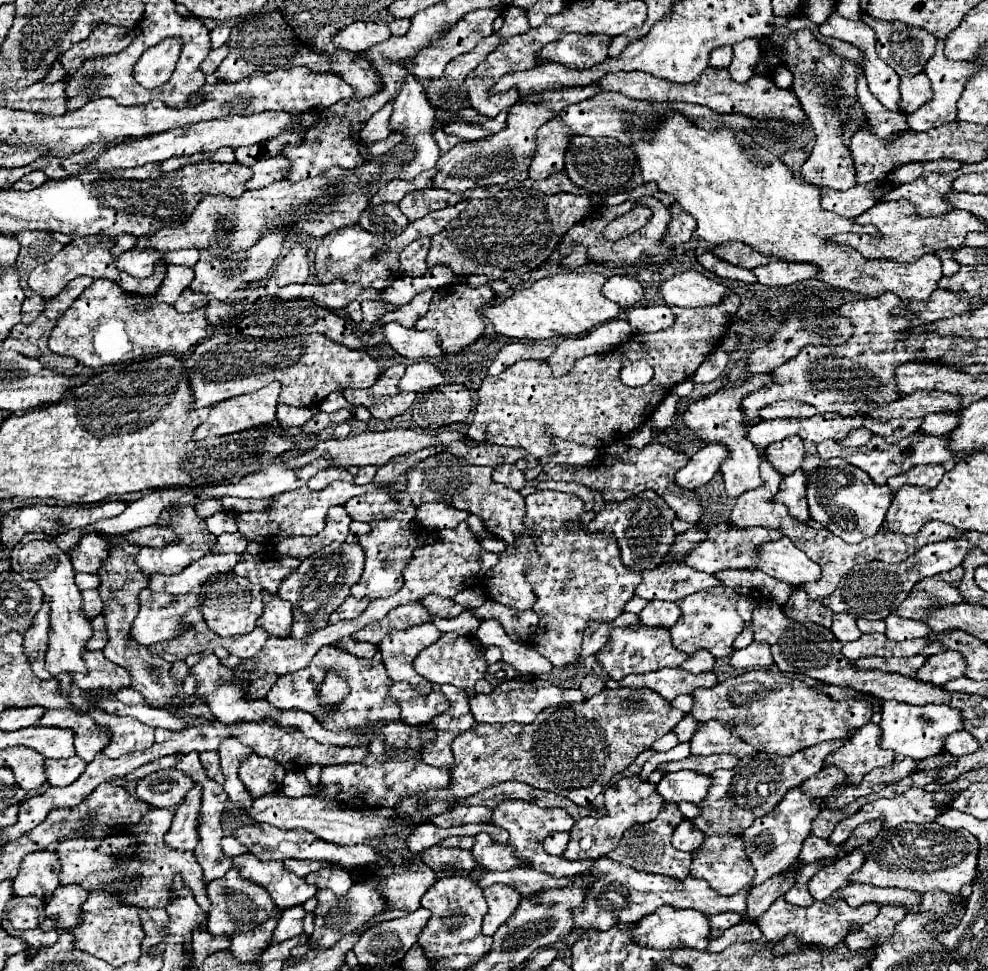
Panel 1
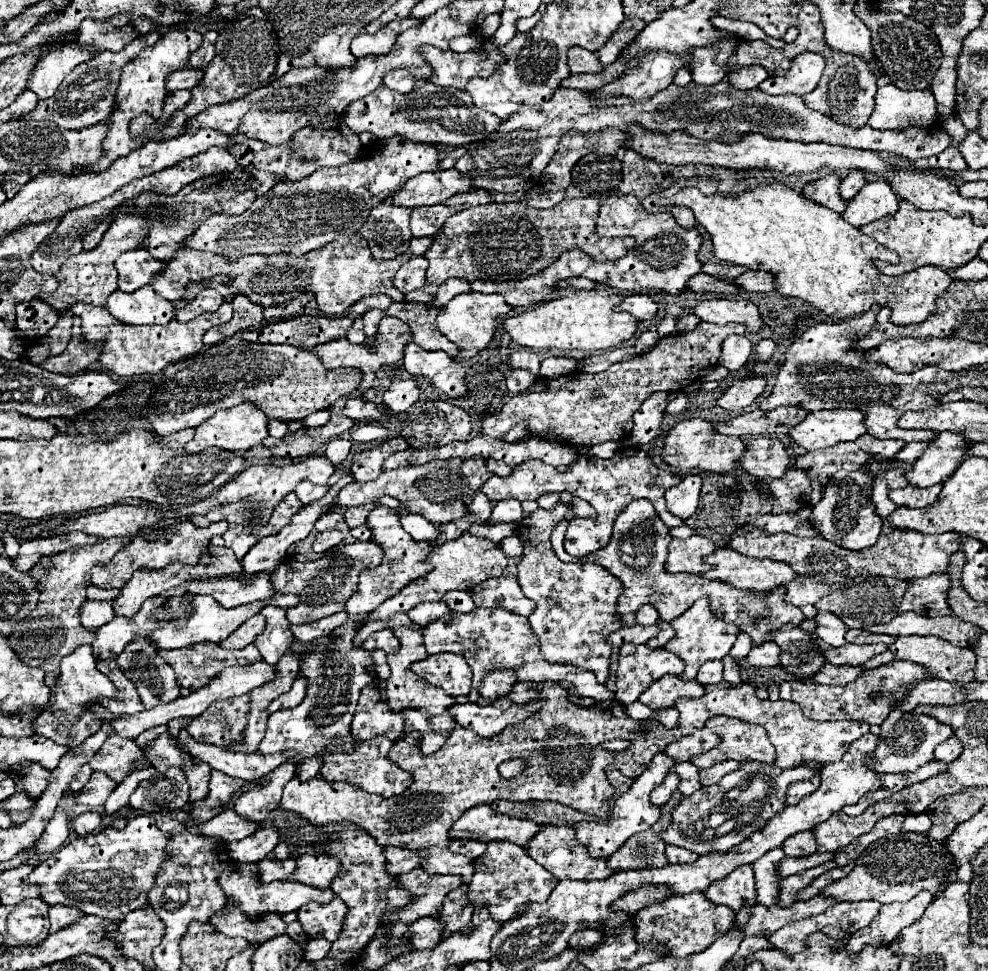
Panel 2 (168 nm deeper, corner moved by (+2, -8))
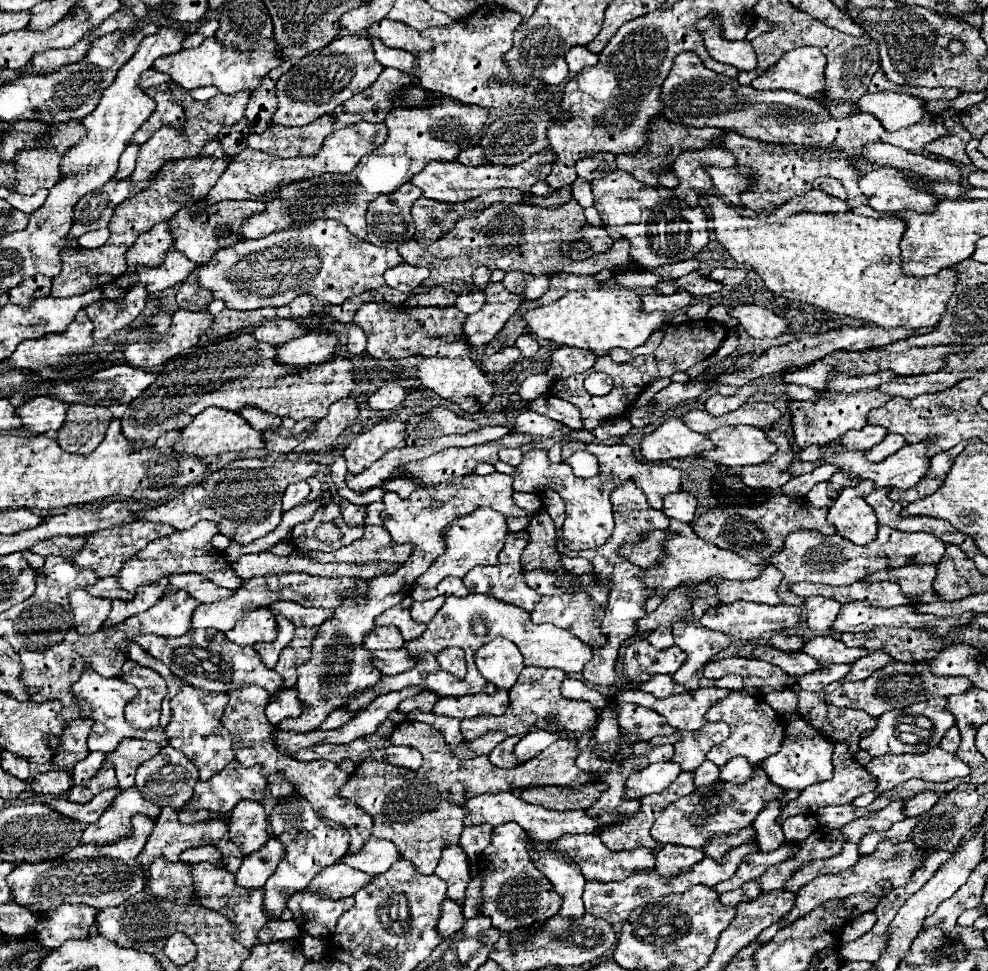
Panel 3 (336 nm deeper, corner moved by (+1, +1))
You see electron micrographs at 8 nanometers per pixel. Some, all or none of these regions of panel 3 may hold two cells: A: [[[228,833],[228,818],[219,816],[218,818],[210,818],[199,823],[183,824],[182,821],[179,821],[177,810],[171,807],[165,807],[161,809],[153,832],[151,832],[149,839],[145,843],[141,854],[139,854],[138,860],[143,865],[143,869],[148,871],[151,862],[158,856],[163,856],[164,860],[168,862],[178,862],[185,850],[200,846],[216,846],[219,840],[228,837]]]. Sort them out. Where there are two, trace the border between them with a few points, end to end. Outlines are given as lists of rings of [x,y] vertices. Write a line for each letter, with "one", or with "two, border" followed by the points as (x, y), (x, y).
A: one

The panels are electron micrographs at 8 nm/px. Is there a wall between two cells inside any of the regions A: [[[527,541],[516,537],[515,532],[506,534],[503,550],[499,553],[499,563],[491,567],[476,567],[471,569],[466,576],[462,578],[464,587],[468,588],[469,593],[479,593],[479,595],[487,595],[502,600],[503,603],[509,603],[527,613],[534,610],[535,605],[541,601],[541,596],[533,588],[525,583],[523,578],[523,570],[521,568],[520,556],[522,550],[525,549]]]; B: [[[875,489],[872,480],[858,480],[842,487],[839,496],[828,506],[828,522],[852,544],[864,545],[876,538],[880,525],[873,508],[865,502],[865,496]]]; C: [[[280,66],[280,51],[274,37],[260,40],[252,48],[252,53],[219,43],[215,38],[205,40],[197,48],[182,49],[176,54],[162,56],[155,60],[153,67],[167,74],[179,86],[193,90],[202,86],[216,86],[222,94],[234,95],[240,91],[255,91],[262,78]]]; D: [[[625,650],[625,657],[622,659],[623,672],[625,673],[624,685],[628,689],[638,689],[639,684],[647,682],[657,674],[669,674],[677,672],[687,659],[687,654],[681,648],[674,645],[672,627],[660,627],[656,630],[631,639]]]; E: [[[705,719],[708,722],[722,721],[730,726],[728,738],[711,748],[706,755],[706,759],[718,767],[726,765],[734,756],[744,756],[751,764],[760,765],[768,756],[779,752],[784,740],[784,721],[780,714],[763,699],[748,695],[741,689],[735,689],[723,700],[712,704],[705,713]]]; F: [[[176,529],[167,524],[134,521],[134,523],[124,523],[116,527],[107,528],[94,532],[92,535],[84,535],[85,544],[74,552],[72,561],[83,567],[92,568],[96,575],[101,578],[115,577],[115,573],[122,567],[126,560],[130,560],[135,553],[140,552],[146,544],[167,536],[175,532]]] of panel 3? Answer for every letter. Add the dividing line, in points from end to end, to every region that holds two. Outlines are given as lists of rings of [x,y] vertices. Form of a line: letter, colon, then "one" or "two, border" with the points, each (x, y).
A: one
B: one
C: one
D: two, border (645, 635), (645, 638), (657, 648), (673, 645)
E: one
F: one

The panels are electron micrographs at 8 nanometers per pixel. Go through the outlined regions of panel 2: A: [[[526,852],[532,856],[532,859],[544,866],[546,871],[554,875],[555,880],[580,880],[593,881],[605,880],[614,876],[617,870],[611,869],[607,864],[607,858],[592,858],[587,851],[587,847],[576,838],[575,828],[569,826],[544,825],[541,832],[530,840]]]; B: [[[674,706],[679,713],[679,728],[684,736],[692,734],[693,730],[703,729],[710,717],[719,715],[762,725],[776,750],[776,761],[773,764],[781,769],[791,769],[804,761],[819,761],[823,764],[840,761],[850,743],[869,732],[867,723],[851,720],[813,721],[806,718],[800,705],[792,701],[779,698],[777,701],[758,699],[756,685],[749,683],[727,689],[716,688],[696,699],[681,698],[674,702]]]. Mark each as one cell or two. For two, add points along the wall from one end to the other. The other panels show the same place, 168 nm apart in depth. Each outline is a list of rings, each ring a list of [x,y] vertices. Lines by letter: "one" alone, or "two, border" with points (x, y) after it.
A: one
B: one

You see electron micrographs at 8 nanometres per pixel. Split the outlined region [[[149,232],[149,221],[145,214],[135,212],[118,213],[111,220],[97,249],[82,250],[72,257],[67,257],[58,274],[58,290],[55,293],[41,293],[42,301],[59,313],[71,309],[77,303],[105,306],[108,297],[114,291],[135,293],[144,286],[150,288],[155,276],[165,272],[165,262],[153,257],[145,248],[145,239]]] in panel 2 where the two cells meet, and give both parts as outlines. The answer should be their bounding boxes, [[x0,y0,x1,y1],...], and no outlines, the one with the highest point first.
[[41,212,149,313],[115,248,166,293]]

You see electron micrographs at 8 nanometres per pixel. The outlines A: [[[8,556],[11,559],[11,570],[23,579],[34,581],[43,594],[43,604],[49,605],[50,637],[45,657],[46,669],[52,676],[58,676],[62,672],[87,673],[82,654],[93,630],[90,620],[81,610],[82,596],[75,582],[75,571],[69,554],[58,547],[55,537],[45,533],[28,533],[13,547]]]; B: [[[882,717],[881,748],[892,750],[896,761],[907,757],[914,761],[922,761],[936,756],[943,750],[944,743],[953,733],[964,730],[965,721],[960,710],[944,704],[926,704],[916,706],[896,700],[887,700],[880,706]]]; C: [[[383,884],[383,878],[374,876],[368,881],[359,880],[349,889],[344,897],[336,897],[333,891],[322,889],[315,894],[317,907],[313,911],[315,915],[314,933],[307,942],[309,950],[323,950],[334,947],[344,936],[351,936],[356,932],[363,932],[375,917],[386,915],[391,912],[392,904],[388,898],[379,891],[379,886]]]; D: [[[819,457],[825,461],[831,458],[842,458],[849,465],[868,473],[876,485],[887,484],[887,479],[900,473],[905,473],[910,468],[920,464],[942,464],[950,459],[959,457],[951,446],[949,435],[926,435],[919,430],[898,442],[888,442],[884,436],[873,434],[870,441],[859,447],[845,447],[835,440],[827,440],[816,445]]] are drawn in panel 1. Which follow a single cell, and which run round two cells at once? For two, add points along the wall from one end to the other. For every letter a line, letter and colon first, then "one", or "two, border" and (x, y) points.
A: one
B: one
C: one
D: one

